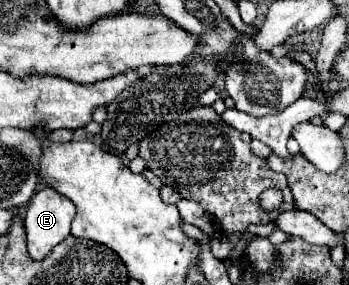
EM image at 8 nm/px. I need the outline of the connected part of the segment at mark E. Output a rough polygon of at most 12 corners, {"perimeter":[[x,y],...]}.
{"perimeter":[[50,187],[24,217],[28,255],[44,259],[70,235],[74,203]]}

